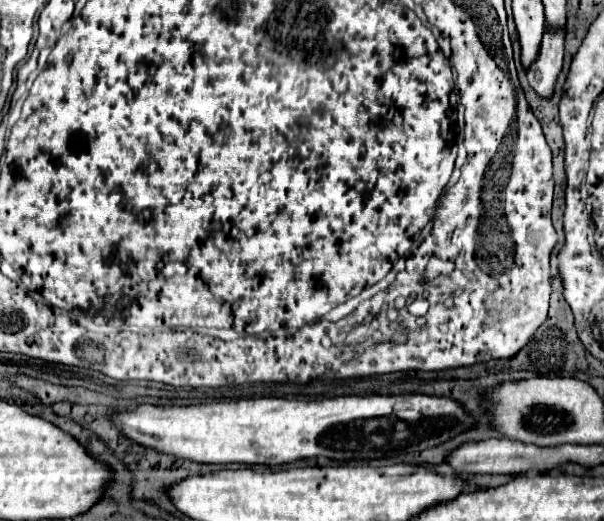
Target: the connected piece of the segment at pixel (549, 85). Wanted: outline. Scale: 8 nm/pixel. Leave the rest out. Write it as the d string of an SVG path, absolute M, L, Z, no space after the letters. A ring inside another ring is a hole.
M545 29L545 37L541 43L541 57L537 57L537 63L527 73L529 85L543 99L553 97L555 93L555 83L563 67L563 37L565 37L563 31L553 33Z

